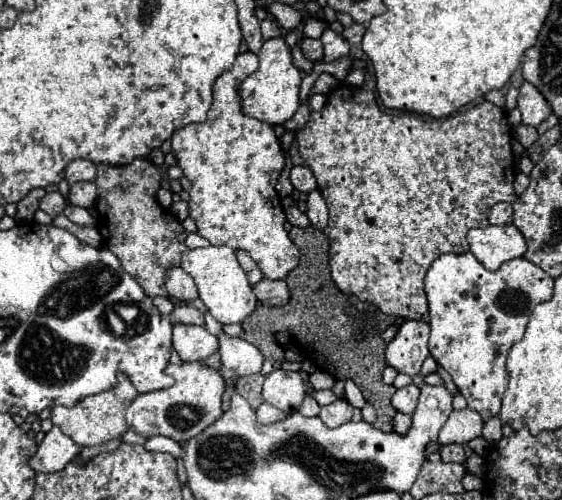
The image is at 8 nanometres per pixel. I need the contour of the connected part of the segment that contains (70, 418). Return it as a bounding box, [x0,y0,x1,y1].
[51,373,137,447]

